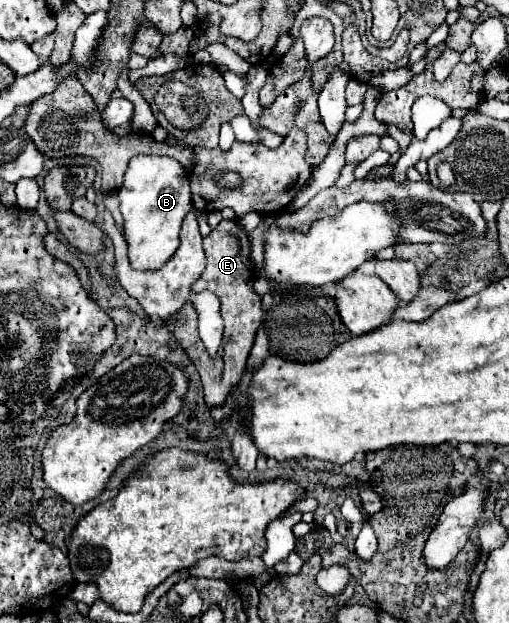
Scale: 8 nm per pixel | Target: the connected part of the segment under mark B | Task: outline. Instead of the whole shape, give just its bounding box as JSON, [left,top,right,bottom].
[119,155,193,271]

